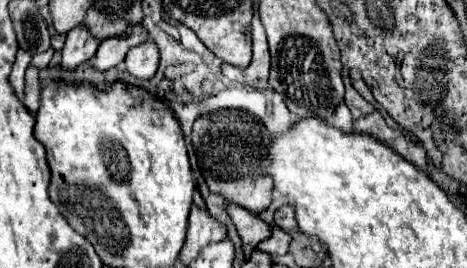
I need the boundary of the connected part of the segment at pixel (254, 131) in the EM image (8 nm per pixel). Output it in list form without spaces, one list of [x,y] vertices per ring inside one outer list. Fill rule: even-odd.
[[[225,108],[199,116],[195,120],[191,140],[209,190],[255,214],[265,210],[271,204],[273,192],[273,180],[265,174],[265,166],[269,164],[271,138],[273,136],[265,124],[245,110]]]

